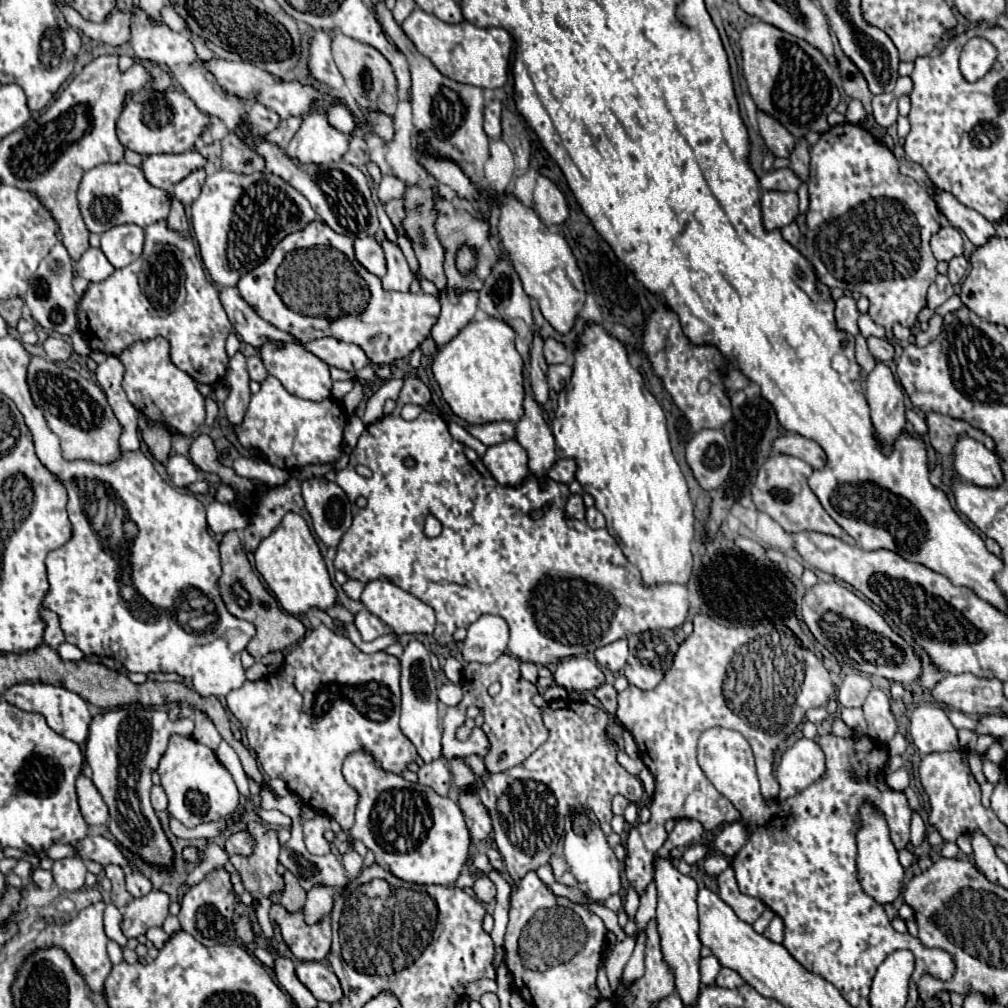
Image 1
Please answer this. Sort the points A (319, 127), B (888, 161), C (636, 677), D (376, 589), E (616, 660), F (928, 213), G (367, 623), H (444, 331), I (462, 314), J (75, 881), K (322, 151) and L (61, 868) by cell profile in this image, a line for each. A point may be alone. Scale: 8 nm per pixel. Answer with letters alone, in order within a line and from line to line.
A K
B F
C
D
E
G
H I
J L

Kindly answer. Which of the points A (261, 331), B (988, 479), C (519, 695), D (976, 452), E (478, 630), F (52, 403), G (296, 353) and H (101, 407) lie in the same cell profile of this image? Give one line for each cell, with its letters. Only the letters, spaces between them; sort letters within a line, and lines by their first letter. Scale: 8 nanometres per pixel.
A
B D
C
E
F H
G

